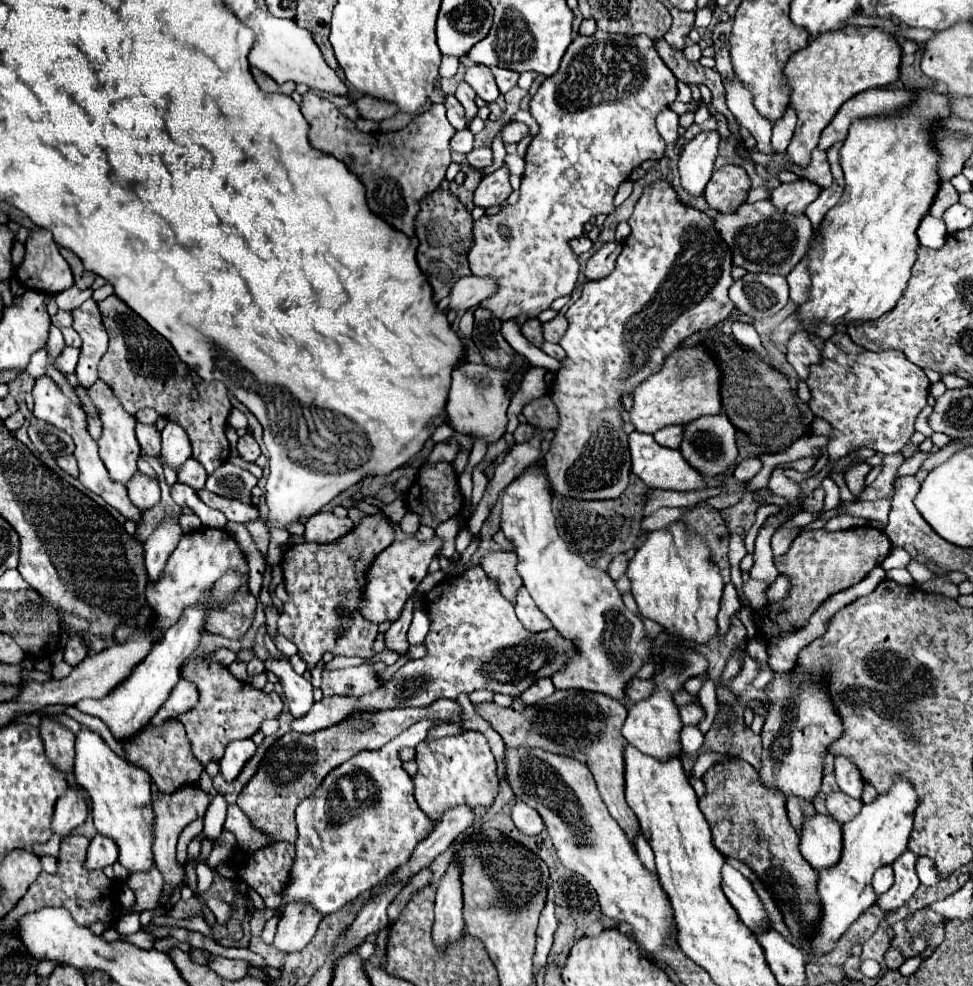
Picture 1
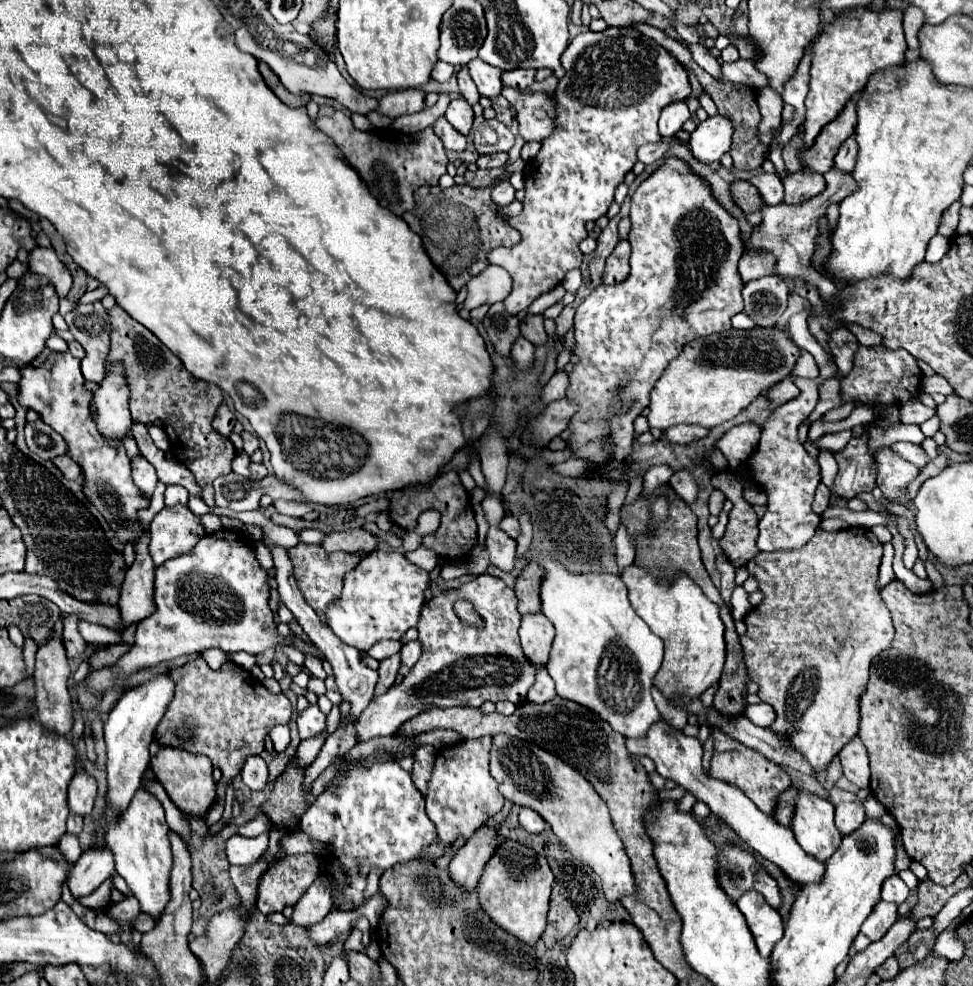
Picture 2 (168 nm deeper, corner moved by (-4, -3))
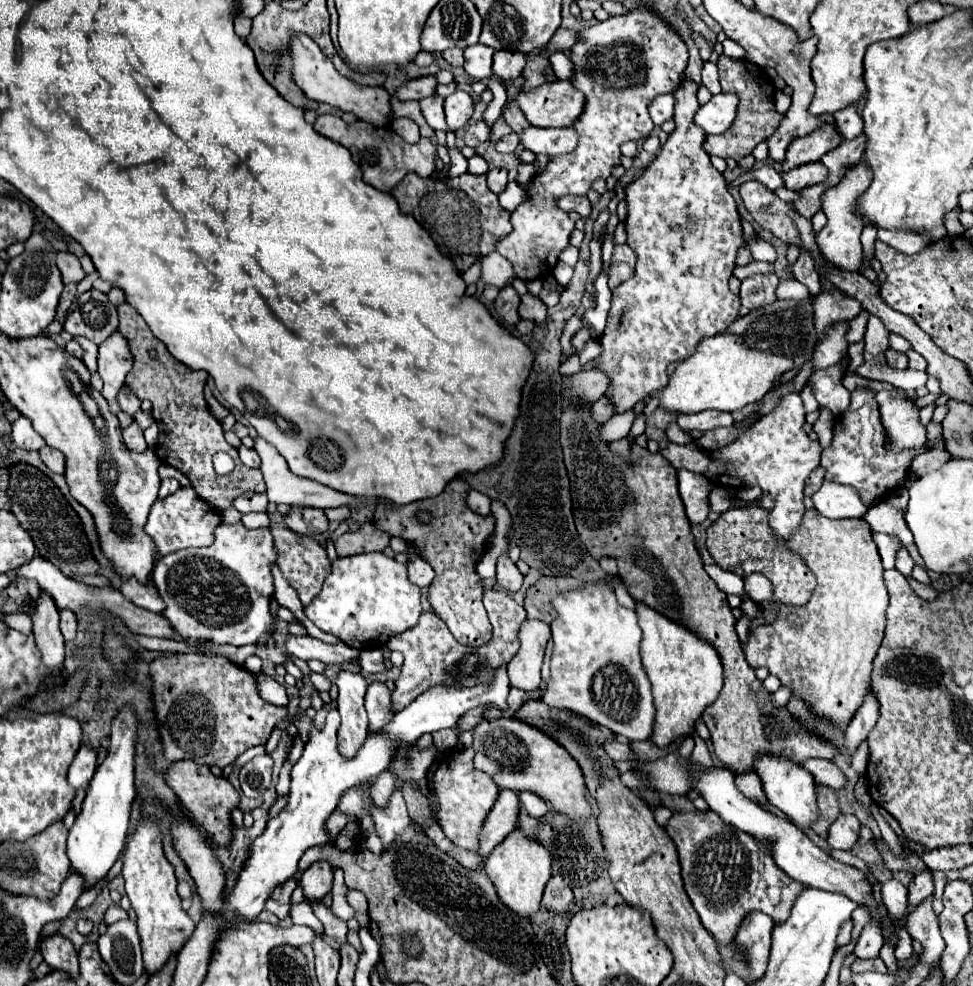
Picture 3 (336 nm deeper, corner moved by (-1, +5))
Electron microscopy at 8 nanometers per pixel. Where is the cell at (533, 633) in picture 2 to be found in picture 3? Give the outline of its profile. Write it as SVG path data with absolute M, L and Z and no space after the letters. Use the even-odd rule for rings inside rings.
M539 619L523 621L519 629L521 649L517 651L517 655L511 659L511 665L507 667L511 687L519 687L525 691L539 689L541 665L543 665L543 655L549 637L551 637L551 629L547 623Z

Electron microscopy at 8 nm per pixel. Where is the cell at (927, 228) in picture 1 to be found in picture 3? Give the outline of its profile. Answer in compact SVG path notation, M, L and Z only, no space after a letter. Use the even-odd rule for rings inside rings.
M879 229L877 239L880 239L899 252L907 255L917 255L919 251L923 251L923 247L927 247L927 243L923 241L923 237L914 233L905 233L902 231Z

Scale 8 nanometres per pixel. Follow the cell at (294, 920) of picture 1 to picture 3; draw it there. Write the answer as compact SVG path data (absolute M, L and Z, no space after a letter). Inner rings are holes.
M327 861L311 865L301 877L303 895L309 903L319 901L325 893L329 893L331 885L333 885L333 867Z

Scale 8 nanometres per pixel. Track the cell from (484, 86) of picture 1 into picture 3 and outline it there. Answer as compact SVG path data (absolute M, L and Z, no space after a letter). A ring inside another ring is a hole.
M473 45L471 49L465 49L465 71L477 81L485 81L491 77L491 65L493 65L493 49L487 45Z

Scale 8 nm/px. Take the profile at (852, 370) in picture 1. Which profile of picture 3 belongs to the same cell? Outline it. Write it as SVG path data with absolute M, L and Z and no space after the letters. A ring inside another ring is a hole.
M929 449L929 451L923 451L919 455L913 457L913 463L911 463L911 471L915 475L925 475L929 471L935 471L939 469L947 459L951 459L951 455L947 451L937 451L937 449Z

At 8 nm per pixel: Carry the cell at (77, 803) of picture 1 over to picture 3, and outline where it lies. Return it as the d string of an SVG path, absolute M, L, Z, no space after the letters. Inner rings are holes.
M81 745L69 767L69 783L73 789L87 789L97 769L97 753L91 745Z

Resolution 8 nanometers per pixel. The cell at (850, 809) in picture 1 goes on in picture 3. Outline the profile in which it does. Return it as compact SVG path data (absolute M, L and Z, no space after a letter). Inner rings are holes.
M841 813L829 827L829 845L835 849L845 849L849 851L851 845L855 845L857 841L857 833L859 833L861 823L857 821L855 815L845 815Z

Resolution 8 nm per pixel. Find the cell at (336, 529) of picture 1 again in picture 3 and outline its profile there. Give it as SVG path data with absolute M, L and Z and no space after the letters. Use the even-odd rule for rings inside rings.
M371 521L363 523L357 531L347 531L335 541L335 549L339 557L349 557L357 553L369 553L369 551L383 551L389 545L391 535L377 529Z

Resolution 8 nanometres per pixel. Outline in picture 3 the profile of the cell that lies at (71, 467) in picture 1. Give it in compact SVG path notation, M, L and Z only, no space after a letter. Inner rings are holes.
M43 447L39 453L41 453L43 463L45 463L53 473L59 473L59 475L65 473L65 457L63 457L61 451L57 451L57 449L53 449L53 447Z

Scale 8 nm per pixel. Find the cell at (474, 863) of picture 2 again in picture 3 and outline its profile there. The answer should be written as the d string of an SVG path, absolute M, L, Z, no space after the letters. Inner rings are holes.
M501 791L479 833L479 855L485 859L515 827L519 815L519 797L515 791Z

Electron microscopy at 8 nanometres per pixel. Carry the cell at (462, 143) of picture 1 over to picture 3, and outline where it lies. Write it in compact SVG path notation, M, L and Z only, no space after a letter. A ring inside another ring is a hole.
M431 95L427 99L421 99L419 105L423 111L423 117L427 119L427 123L433 131L443 131L443 133L449 131L449 127L445 123L445 113L443 113L443 99L439 95Z

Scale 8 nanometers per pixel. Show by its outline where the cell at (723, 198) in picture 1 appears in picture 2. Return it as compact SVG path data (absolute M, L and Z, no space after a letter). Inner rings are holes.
M734 181L732 183L732 197L734 197L736 205L746 213L752 227L758 227L762 223L760 209L764 207L764 201L762 201L758 189L754 185L750 185L748 181Z

